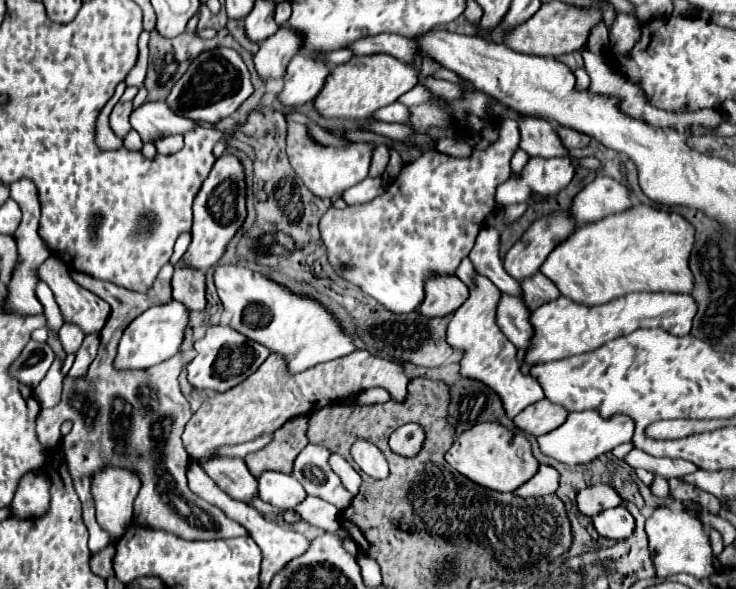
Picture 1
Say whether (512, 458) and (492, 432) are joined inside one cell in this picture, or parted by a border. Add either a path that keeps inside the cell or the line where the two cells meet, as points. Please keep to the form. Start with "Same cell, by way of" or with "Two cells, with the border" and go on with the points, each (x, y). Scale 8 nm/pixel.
Same cell, by way of (502, 448)

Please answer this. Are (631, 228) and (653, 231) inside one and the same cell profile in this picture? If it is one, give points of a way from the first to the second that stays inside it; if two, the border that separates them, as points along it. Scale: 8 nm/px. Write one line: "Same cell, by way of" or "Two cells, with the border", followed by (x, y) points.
Same cell, by way of (642, 234)

